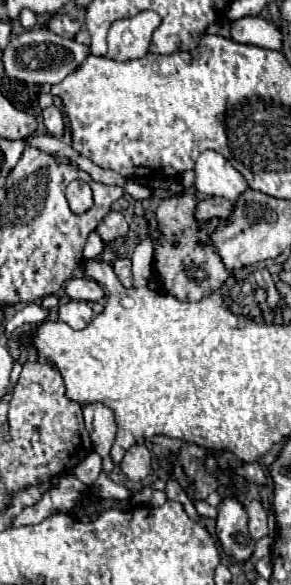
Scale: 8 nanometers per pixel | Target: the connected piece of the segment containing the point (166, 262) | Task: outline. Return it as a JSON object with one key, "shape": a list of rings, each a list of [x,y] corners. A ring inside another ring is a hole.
{"shape":[[[179,193],[179,195],[171,195],[167,199],[163,199],[163,203],[157,209],[157,221],[161,227],[161,239],[157,243],[155,249],[155,269],[157,275],[161,279],[161,291],[175,295],[179,299],[187,299],[187,301],[197,301],[205,295],[211,295],[215,289],[221,287],[221,283],[229,277],[229,273],[225,271],[221,259],[217,259],[207,233],[211,227],[219,225],[221,219],[211,219],[209,223],[205,223],[203,227],[197,225],[197,221],[193,219],[193,211],[195,211],[195,203],[197,199],[189,193]],[[173,241],[179,241],[177,247],[173,247]],[[187,263],[195,263],[195,265],[203,265],[207,271],[207,281],[205,283],[193,283],[191,279],[187,279],[185,275],[185,265]]]}

